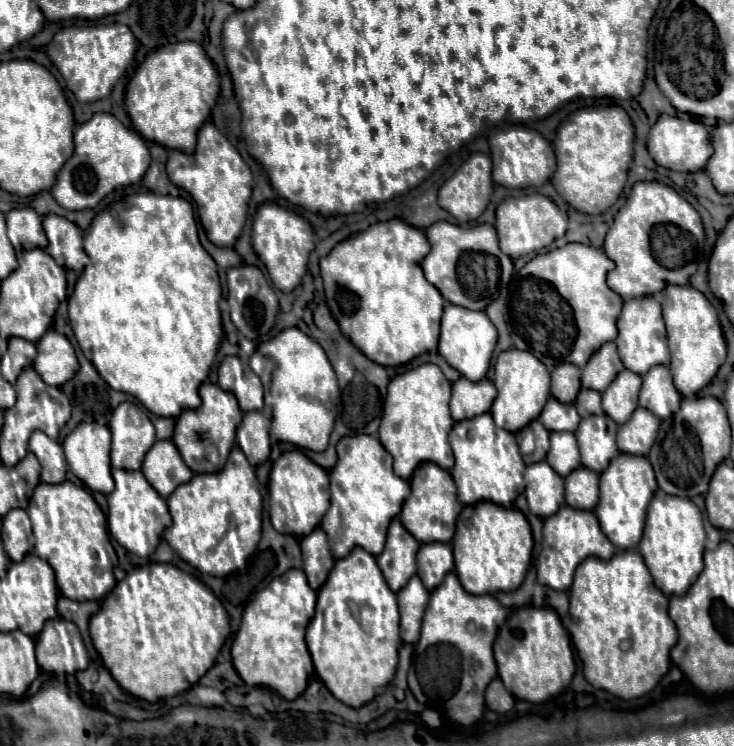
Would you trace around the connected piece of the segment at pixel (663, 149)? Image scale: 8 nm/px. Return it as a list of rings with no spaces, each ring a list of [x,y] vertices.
[[[661,114],[659,120],[653,124],[653,128],[649,130],[647,150],[649,150],[649,156],[659,166],[675,172],[699,172],[705,168],[711,156],[711,144],[709,144],[705,126],[693,118],[679,118],[669,114]]]

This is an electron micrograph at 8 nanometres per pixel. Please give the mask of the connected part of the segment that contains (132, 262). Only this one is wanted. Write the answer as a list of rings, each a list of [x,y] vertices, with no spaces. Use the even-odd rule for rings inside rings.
[[[151,191],[131,194],[93,218],[89,230],[85,230],[83,244],[85,244],[87,256],[91,258],[91,266],[85,268],[85,272],[77,280],[77,286],[69,298],[69,324],[73,326],[75,338],[79,342],[81,352],[85,354],[85,358],[93,362],[97,372],[103,376],[103,380],[113,390],[135,396],[149,412],[153,412],[157,416],[177,418],[181,414],[181,410],[185,410],[185,408],[199,408],[199,386],[208,379],[209,368],[215,360],[215,354],[217,354],[217,348],[219,348],[219,342],[223,336],[223,328],[221,328],[221,312],[219,312],[221,284],[219,284],[219,276],[217,276],[217,266],[215,266],[213,258],[205,252],[205,248],[199,244],[193,206],[185,198],[161,196],[161,194]]]

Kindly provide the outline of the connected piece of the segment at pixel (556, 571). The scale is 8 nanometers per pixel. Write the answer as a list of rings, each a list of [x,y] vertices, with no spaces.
[[[567,504],[555,512],[555,516],[549,516],[543,526],[543,550],[537,564],[537,580],[543,586],[549,586],[553,590],[569,590],[571,588],[571,576],[581,560],[587,556],[599,556],[603,560],[609,560],[615,554],[615,546],[603,536],[599,528],[599,520],[593,512],[587,510],[575,510]]]

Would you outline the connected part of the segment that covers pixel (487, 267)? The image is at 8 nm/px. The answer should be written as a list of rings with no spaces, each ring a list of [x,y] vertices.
[[[441,220],[431,224],[425,234],[431,244],[431,252],[423,258],[421,268],[425,278],[443,294],[445,300],[469,310],[485,310],[493,300],[499,298],[501,270],[505,268],[507,272],[513,272],[513,260],[501,252],[497,232],[491,224],[461,228]]]

